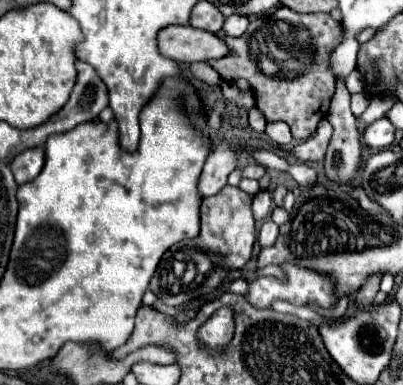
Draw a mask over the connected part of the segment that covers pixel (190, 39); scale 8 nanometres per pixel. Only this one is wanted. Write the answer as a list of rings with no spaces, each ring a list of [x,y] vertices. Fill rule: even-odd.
[[[170,25],[160,31],[158,47],[164,57],[170,57],[178,63],[222,59],[230,53],[224,39],[190,25]]]

